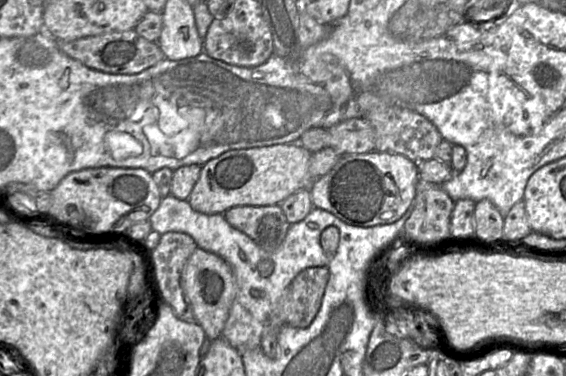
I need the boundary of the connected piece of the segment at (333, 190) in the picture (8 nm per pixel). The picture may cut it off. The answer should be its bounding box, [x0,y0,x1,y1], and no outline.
[308,151,419,227]

